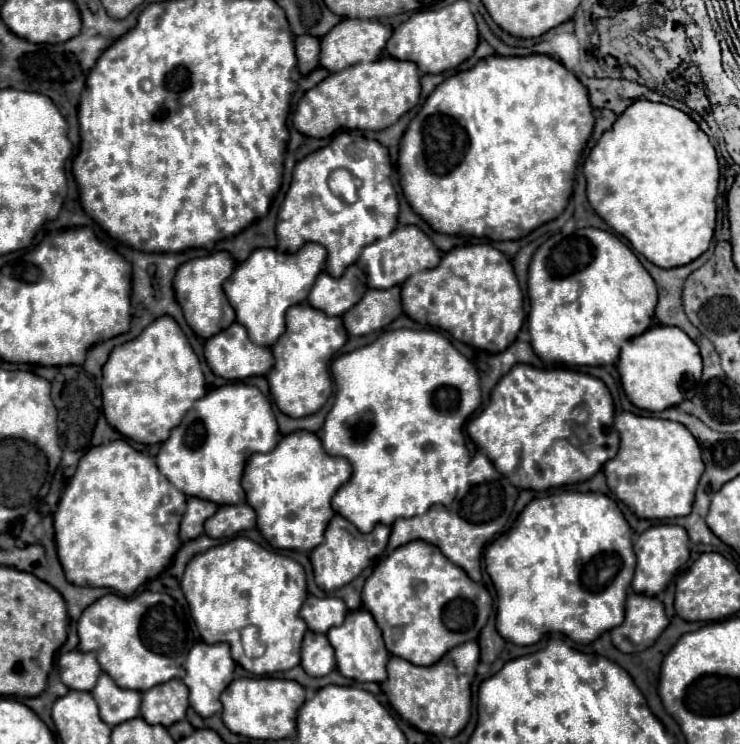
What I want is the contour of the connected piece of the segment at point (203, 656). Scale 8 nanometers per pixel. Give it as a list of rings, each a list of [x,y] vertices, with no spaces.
[[[227,643],[193,645],[193,649],[189,651],[189,655],[185,659],[185,671],[187,671],[187,675],[183,677],[183,683],[189,687],[189,703],[195,709],[195,713],[201,717],[211,717],[211,715],[219,713],[221,711],[219,695],[233,681],[233,671],[235,671],[235,663],[231,659],[231,651],[229,651]]]

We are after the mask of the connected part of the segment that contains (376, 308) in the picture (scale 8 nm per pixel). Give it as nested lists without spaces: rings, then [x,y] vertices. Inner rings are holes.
[[[399,287],[385,291],[369,289],[363,299],[343,315],[343,323],[351,336],[363,337],[377,329],[387,327],[395,317],[401,315]]]

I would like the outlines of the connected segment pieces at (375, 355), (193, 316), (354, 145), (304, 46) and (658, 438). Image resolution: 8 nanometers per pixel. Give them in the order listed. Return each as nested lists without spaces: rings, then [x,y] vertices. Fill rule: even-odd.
[[[397,329],[397,331],[387,331],[387,333],[382,333],[382,334],[381,334],[381,335],[380,335],[380,336],[379,336],[379,337],[378,337],[378,338],[377,338],[377,339],[376,339],[376,340],[375,340],[375,341],[373,341],[373,342],[372,342],[372,343],[370,343],[370,344],[369,344],[369,345],[365,345],[365,346],[363,346],[363,347],[361,347],[361,349],[355,349],[355,351],[351,351],[351,353],[347,353],[347,355],[341,355],[341,357],[339,357],[339,359],[337,359],[337,361],[335,361],[335,363],[333,363],[333,365],[331,365],[331,373],[333,373],[333,379],[335,379],[335,387],[337,387],[337,395],[335,395],[335,403],[333,403],[333,407],[331,407],[331,411],[329,411],[329,415],[327,415],[327,419],[325,419],[325,425],[323,425],[323,429],[321,429],[321,431],[319,431],[319,435],[321,435],[321,441],[323,441],[323,447],[325,447],[325,451],[327,451],[327,453],[329,453],[329,455],[333,455],[333,457],[345,457],[345,459],[347,459],[347,461],[349,461],[349,463],[351,463],[351,467],[353,467],[353,477],[351,477],[351,481],[349,481],[349,483],[347,483],[347,485],[343,485],[343,487],[341,487],[341,489],[339,489],[339,491],[337,491],[337,495],[335,495],[335,497],[333,497],[333,501],[331,501],[331,507],[333,507],[333,511],[335,511],[335,513],[339,513],[339,515],[343,515],[343,517],[345,517],[345,519],[349,519],[349,521],[351,521],[351,523],[355,523],[355,527],[357,527],[357,529],[359,529],[359,531],[363,531],[363,533],[371,533],[371,531],[373,531],[373,527],[375,527],[375,525],[377,525],[377,523],[383,523],[383,525],[391,525],[391,523],[393,523],[393,521],[395,521],[395,519],[399,519],[399,517],[415,517],[415,515],[423,515],[423,513],[425,513],[425,511],[427,511],[427,509],[429,509],[429,507],[433,507],[433,505],[447,505],[447,503],[451,503],[451,499],[455,499],[455,500],[457,500],[457,501],[458,501],[458,500],[459,500],[459,499],[461,499],[461,498],[460,498],[460,493],[459,493],[459,492],[458,492],[458,491],[455,491],[455,489],[457,489],[457,479],[458,479],[458,478],[459,478],[459,482],[462,482],[462,483],[463,483],[463,480],[464,480],[464,481],[465,481],[465,482],[467,482],[467,483],[468,483],[468,482],[469,482],[469,473],[471,473],[471,462],[470,462],[470,464],[469,464],[469,461],[471,461],[471,459],[473,459],[473,457],[475,457],[475,455],[477,455],[477,453],[476,453],[476,454],[474,454],[474,456],[472,456],[472,457],[469,457],[469,451],[467,451],[467,447],[465,447],[465,437],[463,437],[463,425],[465,425],[465,421],[467,421],[467,417],[469,417],[469,416],[471,416],[471,415],[472,415],[472,414],[473,414],[473,412],[474,412],[474,411],[475,411],[475,410],[477,410],[477,409],[478,409],[478,407],[479,407],[479,406],[480,406],[480,403],[481,403],[481,389],[479,389],[479,375],[477,375],[477,371],[475,371],[475,367],[473,367],[473,363],[471,363],[471,361],[467,361],[467,359],[465,359],[465,357],[463,357],[463,355],[461,355],[461,353],[459,353],[459,351],[457,351],[457,349],[455,349],[455,347],[453,347],[453,345],[451,345],[451,341],[449,341],[449,339],[447,339],[447,337],[443,337],[443,335],[441,335],[441,333],[437,333],[437,331],[413,331],[413,329]]]
[[[219,251],[219,253],[207,255],[207,257],[199,257],[199,259],[191,259],[177,269],[177,275],[173,279],[175,299],[183,309],[187,325],[203,339],[217,335],[219,331],[227,329],[235,321],[235,311],[227,303],[227,297],[223,295],[223,287],[221,287],[233,269],[235,269],[235,261],[231,259],[231,255],[227,251]]]
[[[339,133],[331,145],[297,163],[291,187],[277,215],[277,249],[295,253],[303,247],[303,243],[319,243],[327,247],[326,272],[331,277],[341,277],[343,271],[349,265],[357,265],[359,257],[365,253],[367,261],[371,261],[369,257],[375,253],[371,247],[377,239],[387,237],[397,227],[399,201],[389,177],[389,155],[381,143],[353,133]],[[335,169],[347,169],[353,177],[361,179],[361,187],[357,191],[359,197],[355,203],[345,203],[341,197],[331,193],[327,179]]]
[[[311,35],[295,37],[295,51],[301,75],[309,75],[319,67],[319,39],[311,39]]]
[[[623,411],[615,417],[615,429],[621,437],[619,453],[603,467],[611,493],[639,519],[675,519],[689,515],[705,467],[699,443],[687,427],[675,421]]]

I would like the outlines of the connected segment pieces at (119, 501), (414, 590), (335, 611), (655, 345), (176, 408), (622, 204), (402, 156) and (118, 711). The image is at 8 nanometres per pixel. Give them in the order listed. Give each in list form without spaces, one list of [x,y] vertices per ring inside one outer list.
[[[119,439],[119,441],[111,441],[109,445],[97,445],[97,447],[91,447],[79,461],[79,467],[77,467],[77,473],[71,477],[61,501],[59,501],[59,507],[57,507],[57,513],[55,513],[55,543],[57,543],[57,555],[59,555],[59,561],[61,561],[61,567],[65,569],[65,577],[69,583],[73,585],[81,585],[81,587],[109,587],[125,597],[131,597],[143,583],[155,579],[173,559],[175,551],[181,547],[181,539],[179,539],[179,523],[181,523],[181,517],[185,513],[185,501],[187,497],[177,489],[173,487],[163,475],[159,475],[159,469],[155,467],[155,459],[149,457],[149,455],[143,455],[139,451],[135,451],[127,441]]]
[[[411,541],[395,549],[375,567],[363,587],[363,605],[379,625],[391,655],[427,667],[437,663],[449,649],[465,641],[475,641],[479,637],[481,629],[489,619],[493,599],[481,583],[471,581],[467,573],[461,567],[453,565],[447,557],[443,557],[437,547],[423,541]]]
[[[309,595],[303,603],[299,617],[307,623],[307,627],[315,633],[327,633],[331,627],[343,623],[347,607],[337,597],[313,597]]]
[[[655,325],[643,335],[623,343],[617,371],[627,399],[639,409],[657,413],[675,407],[693,395],[695,383],[701,379],[701,355],[699,347],[695,347],[679,327]]]
[[[167,315],[155,319],[137,339],[115,347],[103,365],[103,415],[111,427],[137,443],[167,441],[171,429],[203,395],[205,379],[199,359],[177,321]]]
[[[633,103],[591,149],[583,173],[595,213],[653,265],[681,267],[709,249],[719,163],[709,137],[687,113],[663,103]]]
[[[491,55],[481,59],[473,69],[459,71],[445,79],[423,103],[421,111],[417,117],[409,123],[403,139],[401,139],[401,149],[399,149],[399,175],[401,175],[401,189],[411,205],[411,209],[425,219],[433,231],[445,233],[445,235],[463,235],[463,237],[479,237],[479,239],[489,239],[489,241],[507,241],[507,239],[521,239],[541,227],[543,223],[549,223],[557,219],[571,197],[571,179],[577,169],[579,155],[593,131],[593,113],[591,113],[591,103],[587,99],[587,89],[581,85],[581,81],[569,73],[559,61],[547,57],[547,55],[529,55],[529,57],[499,57]]]
[[[103,673],[97,679],[97,685],[93,687],[91,693],[95,695],[95,701],[99,703],[101,719],[109,727],[115,727],[119,723],[125,723],[129,719],[139,717],[141,693],[117,687],[109,675]]]

